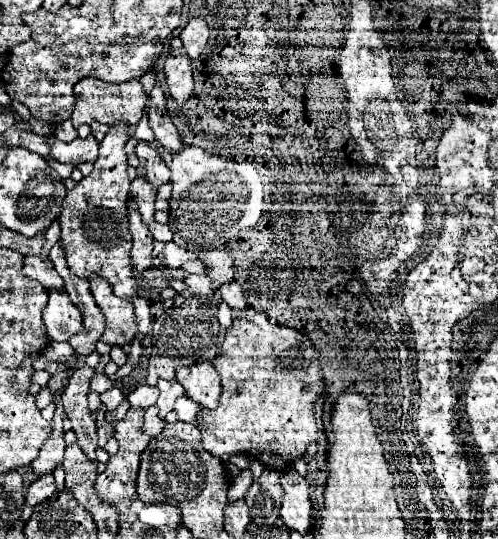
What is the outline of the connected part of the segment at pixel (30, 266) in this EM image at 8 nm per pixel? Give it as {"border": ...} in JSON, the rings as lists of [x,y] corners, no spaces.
{"border":[[[25,256],[23,274],[31,280],[37,280],[43,284],[43,288],[63,288],[63,278],[55,272],[55,266],[51,260],[41,260],[39,256]]]}

